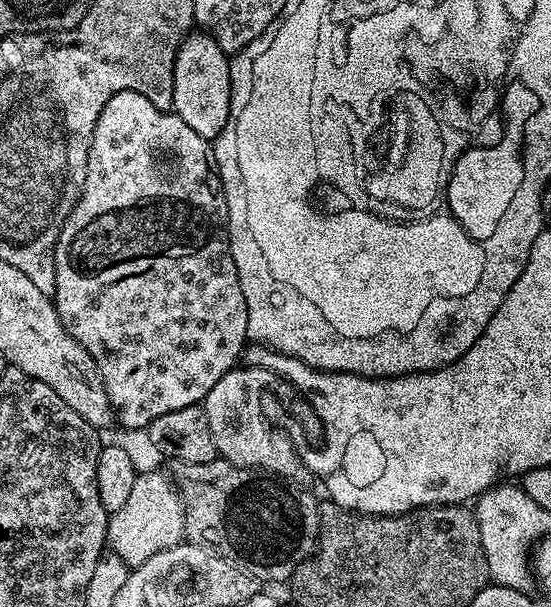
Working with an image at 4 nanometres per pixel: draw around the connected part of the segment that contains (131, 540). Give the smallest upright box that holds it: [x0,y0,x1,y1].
[107,470,185,569]

